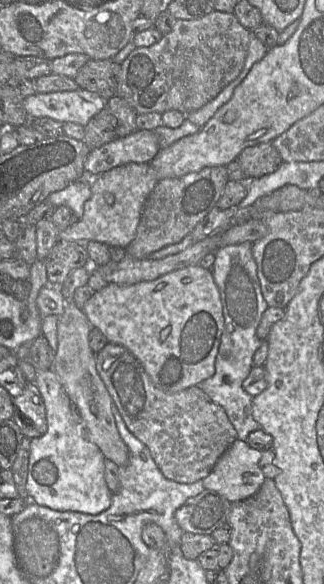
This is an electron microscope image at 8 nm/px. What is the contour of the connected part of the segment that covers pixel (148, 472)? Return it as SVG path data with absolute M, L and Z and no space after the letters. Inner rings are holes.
M113 401L111 411L119 434L129 449L129 461L126 465L119 467L120 489L117 493L113 493L110 507L101 513L103 514L107 512L108 516L111 514L113 514L113 516L122 516L128 514L128 510L135 509L135 512L148 510L148 513L152 513L152 515L157 519L165 517L167 512L172 512L171 518L174 518L175 511L181 507L188 498L194 497L204 490L203 481L198 480L195 483L178 483L167 479L156 465L147 446L129 431Z

